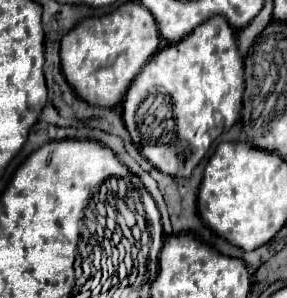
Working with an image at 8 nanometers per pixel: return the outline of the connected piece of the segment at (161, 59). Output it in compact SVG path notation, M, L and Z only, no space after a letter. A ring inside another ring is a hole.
M212 16L178 44L160 50L144 66L124 96L122 118L134 146L146 160L150 160L150 164L154 164L154 168L176 178L188 178L206 156L212 142L238 120L242 94L244 62L236 46L234 30L226 24L226 18ZM154 88L170 96L170 108L174 108L174 144L154 140L154 136L142 136L142 128L138 128L138 104L142 104L146 96L154 96Z

